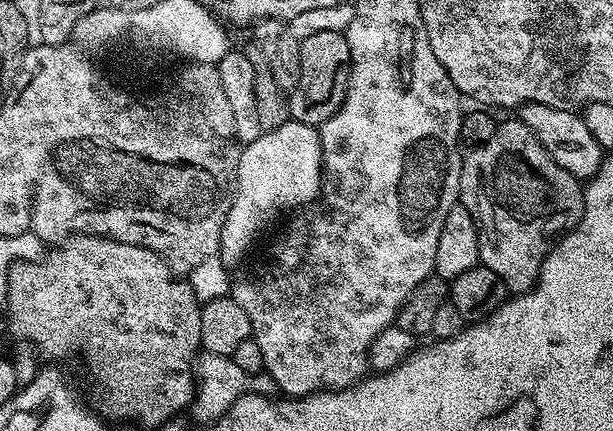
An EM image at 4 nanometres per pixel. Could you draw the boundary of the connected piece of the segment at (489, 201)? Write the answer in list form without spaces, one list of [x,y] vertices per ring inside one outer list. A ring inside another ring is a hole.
[[[517,117],[506,123],[498,122],[491,138],[485,143],[476,144],[470,151],[473,152],[470,155],[468,152],[461,160],[459,203],[475,228],[475,247],[480,262],[499,276],[510,292],[524,292],[527,287],[525,271],[540,271],[541,263],[551,250],[548,239],[552,235],[560,237],[566,234],[583,217],[585,193],[582,184],[577,184],[578,176],[574,172],[563,169],[563,165],[549,156],[531,128]]]

